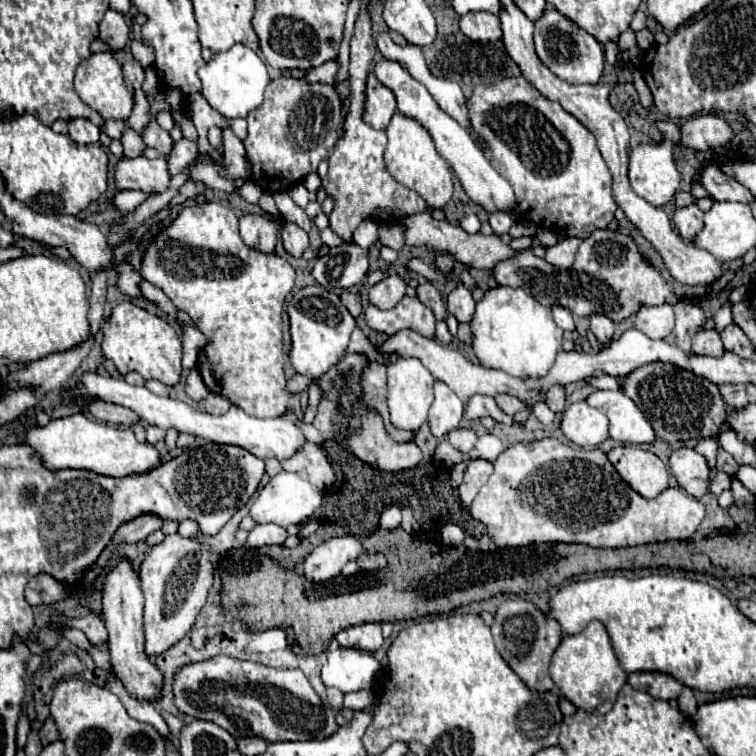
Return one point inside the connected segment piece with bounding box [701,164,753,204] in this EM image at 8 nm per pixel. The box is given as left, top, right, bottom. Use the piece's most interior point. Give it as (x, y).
(720, 186)

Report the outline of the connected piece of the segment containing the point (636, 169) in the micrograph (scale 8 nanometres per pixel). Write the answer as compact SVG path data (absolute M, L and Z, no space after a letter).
M656 121L653 125L664 135L664 141L657 146L651 144L639 144L629 154L629 180L641 198L645 198L651 206L665 206L679 188L679 172L673 162L673 146L680 139L680 125L667 121Z

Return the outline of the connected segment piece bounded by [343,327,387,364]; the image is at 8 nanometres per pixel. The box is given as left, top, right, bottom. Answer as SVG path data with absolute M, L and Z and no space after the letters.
M356 327L352 334L349 345L344 353L345 357L351 353L364 353L367 358L371 358L371 360L379 360L379 362L383 362L383 364L387 364L387 360L385 358L381 358L381 354L367 342L367 336Z

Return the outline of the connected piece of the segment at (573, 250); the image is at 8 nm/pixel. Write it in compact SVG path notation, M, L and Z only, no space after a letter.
M567 236L567 238L559 240L555 246L547 248L545 260L557 268L569 268L575 262L575 254L577 254L579 244L581 244L581 238Z

